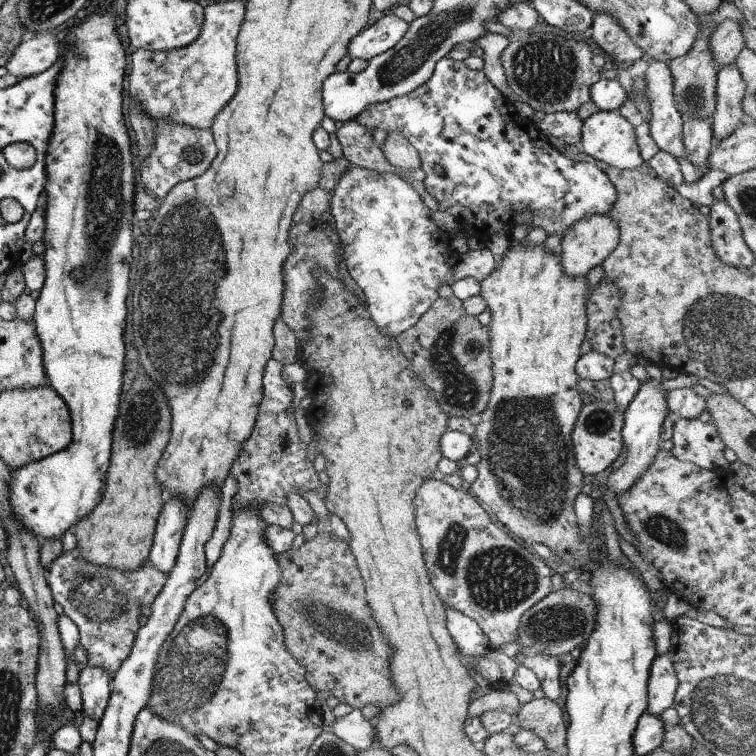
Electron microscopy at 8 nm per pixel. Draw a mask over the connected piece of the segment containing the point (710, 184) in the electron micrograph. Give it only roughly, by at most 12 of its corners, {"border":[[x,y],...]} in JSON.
{"border":[[711,170],[694,184],[683,182],[674,190],[697,206],[715,203],[712,190],[730,178]]}

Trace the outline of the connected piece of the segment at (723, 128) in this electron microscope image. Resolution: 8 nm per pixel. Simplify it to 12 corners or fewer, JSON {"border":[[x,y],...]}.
{"border":[[736,62],[717,70],[711,125],[719,142],[741,125],[746,82]]}

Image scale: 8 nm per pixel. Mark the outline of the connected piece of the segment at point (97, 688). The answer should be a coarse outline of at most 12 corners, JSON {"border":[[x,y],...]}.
{"border":[[82,666],[78,684],[82,712],[100,724],[112,676]]}

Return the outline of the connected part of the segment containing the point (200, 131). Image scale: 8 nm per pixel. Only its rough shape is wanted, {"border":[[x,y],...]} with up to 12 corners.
{"border":[[155,121],[154,145],[138,166],[163,200],[202,176],[218,149],[211,128]]}

